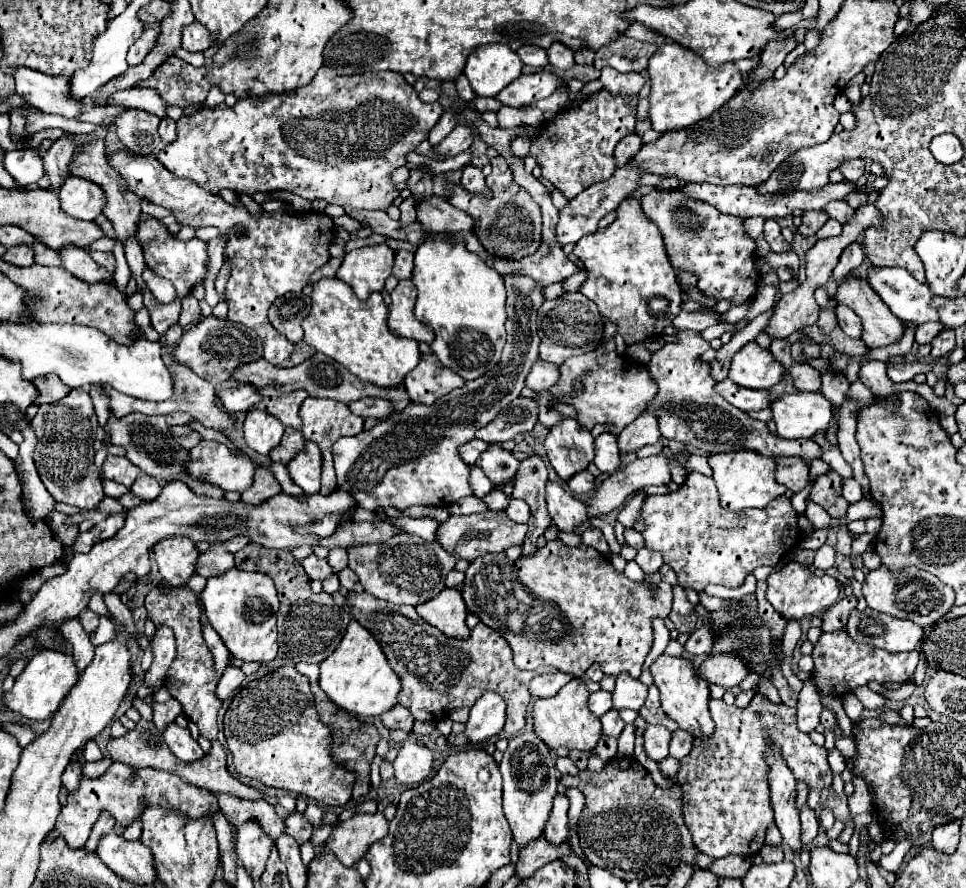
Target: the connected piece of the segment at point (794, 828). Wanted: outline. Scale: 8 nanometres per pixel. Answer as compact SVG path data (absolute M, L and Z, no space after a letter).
M771 747L767 751L767 763L771 767L769 785L771 785L771 801L775 803L775 825L779 827L783 841L799 853L803 849L801 843L801 823L799 823L799 811L795 809L795 777L789 771L787 765L783 765L783 759L779 757L777 749Z

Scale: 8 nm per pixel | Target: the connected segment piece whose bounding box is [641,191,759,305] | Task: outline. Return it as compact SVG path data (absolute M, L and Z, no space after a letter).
M651 191L641 201L647 217L659 227L675 271L687 269L699 277L697 287L715 299L733 299L735 305L751 301L757 293L759 269L755 267L755 241L747 237L743 219L723 215L707 203L687 199L679 191Z

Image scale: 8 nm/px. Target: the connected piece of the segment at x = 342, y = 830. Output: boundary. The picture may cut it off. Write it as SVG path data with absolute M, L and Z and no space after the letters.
M383 813L373 815L355 815L347 821L341 821L331 837L325 841L325 847L331 849L339 861L347 867L353 867L359 859L365 857L369 847L375 841L381 841L389 833L389 823Z

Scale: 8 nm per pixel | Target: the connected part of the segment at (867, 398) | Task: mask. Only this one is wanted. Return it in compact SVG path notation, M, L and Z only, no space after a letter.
M855 381L855 383L851 383L851 387L849 387L849 393L847 393L849 397L853 397L857 403L859 403L859 409L861 407L865 407L867 403L871 403L873 399L875 399L875 395L861 383L861 381Z

